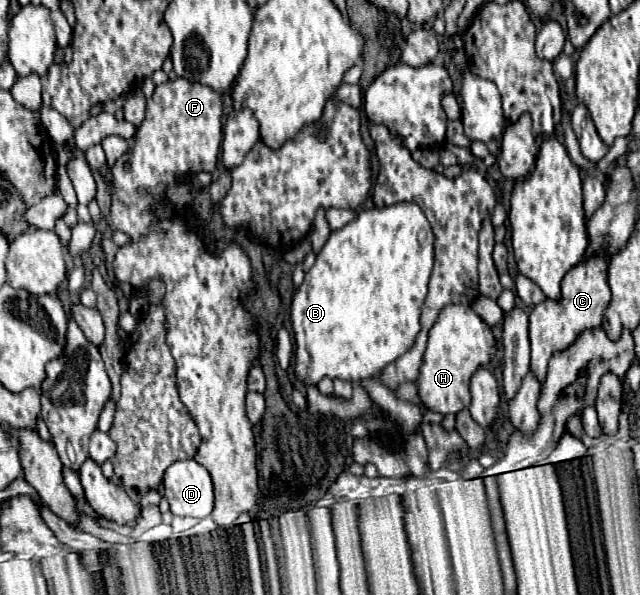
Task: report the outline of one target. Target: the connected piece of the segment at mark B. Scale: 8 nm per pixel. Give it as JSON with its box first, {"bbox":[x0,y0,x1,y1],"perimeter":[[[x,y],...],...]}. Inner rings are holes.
{"bbox":[291,202,433,386],"perimeter":[[[413,202],[371,208],[331,232],[315,264],[291,298],[291,328],[295,334],[295,376],[305,386],[317,386],[325,376],[357,382],[377,376],[387,364],[403,356],[415,342],[421,324],[421,304],[433,268],[433,232],[423,210]]]}

